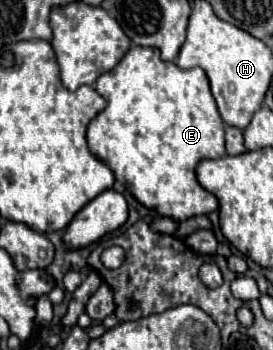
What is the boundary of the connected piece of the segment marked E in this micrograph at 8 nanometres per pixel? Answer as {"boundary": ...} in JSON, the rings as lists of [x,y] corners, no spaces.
{"boundary":[[[130,47],[124,59],[108,73],[102,73],[94,89],[106,99],[106,109],[100,111],[88,125],[88,149],[106,163],[116,177],[124,177],[138,203],[156,209],[162,217],[186,221],[188,217],[206,215],[218,209],[218,199],[208,193],[196,179],[196,165],[202,159],[218,159],[226,155],[224,123],[210,93],[210,83],[202,69],[182,71],[174,63],[160,59],[156,47]]]}

